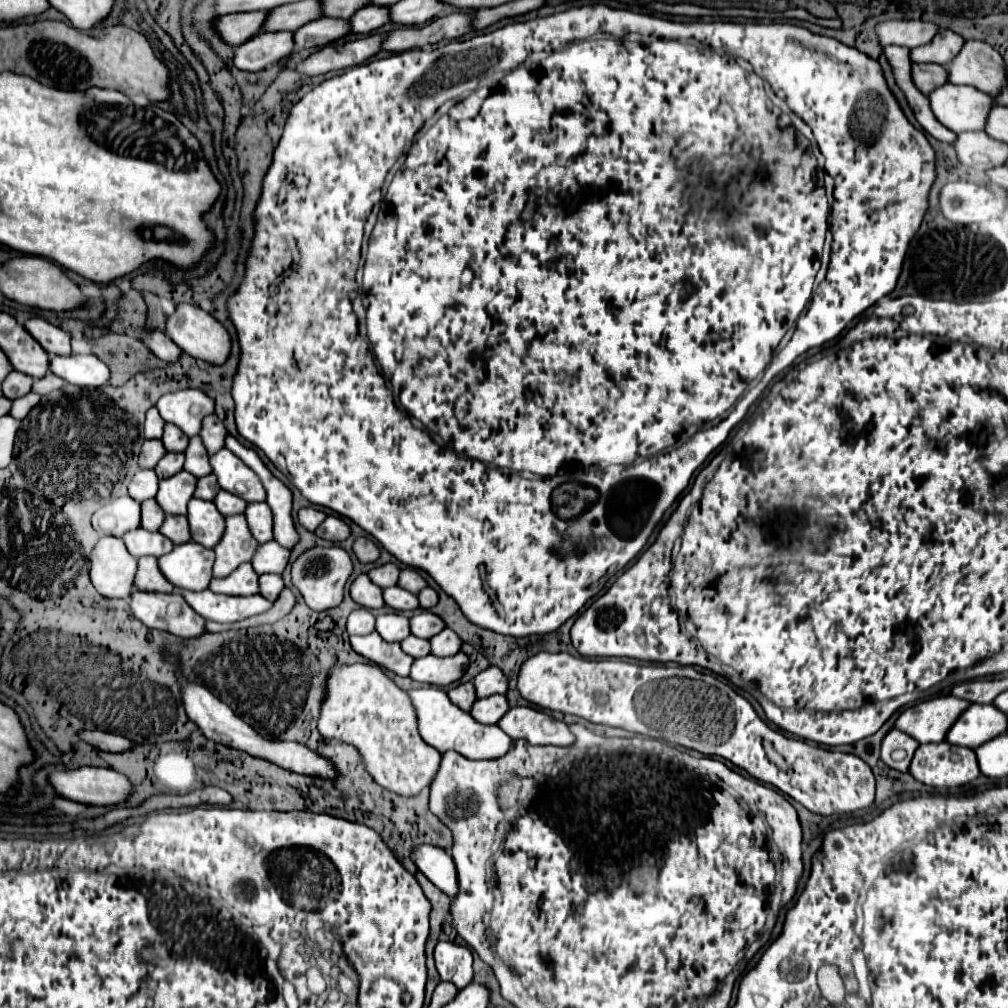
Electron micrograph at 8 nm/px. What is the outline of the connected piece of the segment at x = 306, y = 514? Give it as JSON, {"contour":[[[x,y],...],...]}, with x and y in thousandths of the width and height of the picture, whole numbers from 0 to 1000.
{"contour":[[[305,503],[305,505],[299,505],[299,507],[295,509],[295,513],[297,513],[297,519],[299,519],[305,527],[313,527],[313,525],[318,521],[318,517],[322,515],[322,509],[320,509],[320,507],[314,507],[314,505],[311,505],[311,503]]]}

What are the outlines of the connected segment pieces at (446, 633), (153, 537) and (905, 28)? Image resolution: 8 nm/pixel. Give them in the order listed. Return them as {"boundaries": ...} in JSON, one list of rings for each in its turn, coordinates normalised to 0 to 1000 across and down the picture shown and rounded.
{"boundaries":[[[[439,624],[432,632],[428,632],[426,638],[428,638],[428,648],[434,652],[451,650],[457,644],[457,634],[447,624]]],[[[142,523],[132,525],[130,529],[124,529],[122,537],[132,553],[142,553],[142,551],[160,553],[172,545],[172,539],[164,531],[160,531],[158,527],[150,529]]],[[[876,21],[868,25],[868,35],[876,47],[896,45],[906,49],[922,43],[930,29],[930,25],[918,21]]]]}

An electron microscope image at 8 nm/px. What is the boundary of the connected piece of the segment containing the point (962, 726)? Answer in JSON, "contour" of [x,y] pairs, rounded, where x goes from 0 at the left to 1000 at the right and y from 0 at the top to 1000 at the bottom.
{"contour":[[[961,699],[951,713],[945,717],[945,721],[939,727],[939,735],[943,739],[953,741],[971,741],[973,737],[979,737],[981,733],[997,727],[999,723],[999,709],[985,699]]]}

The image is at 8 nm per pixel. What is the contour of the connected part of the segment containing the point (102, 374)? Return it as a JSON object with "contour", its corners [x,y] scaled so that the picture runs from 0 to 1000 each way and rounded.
{"contour":[[[51,352],[49,366],[57,374],[78,384],[98,384],[108,376],[106,362],[94,352]]]}

